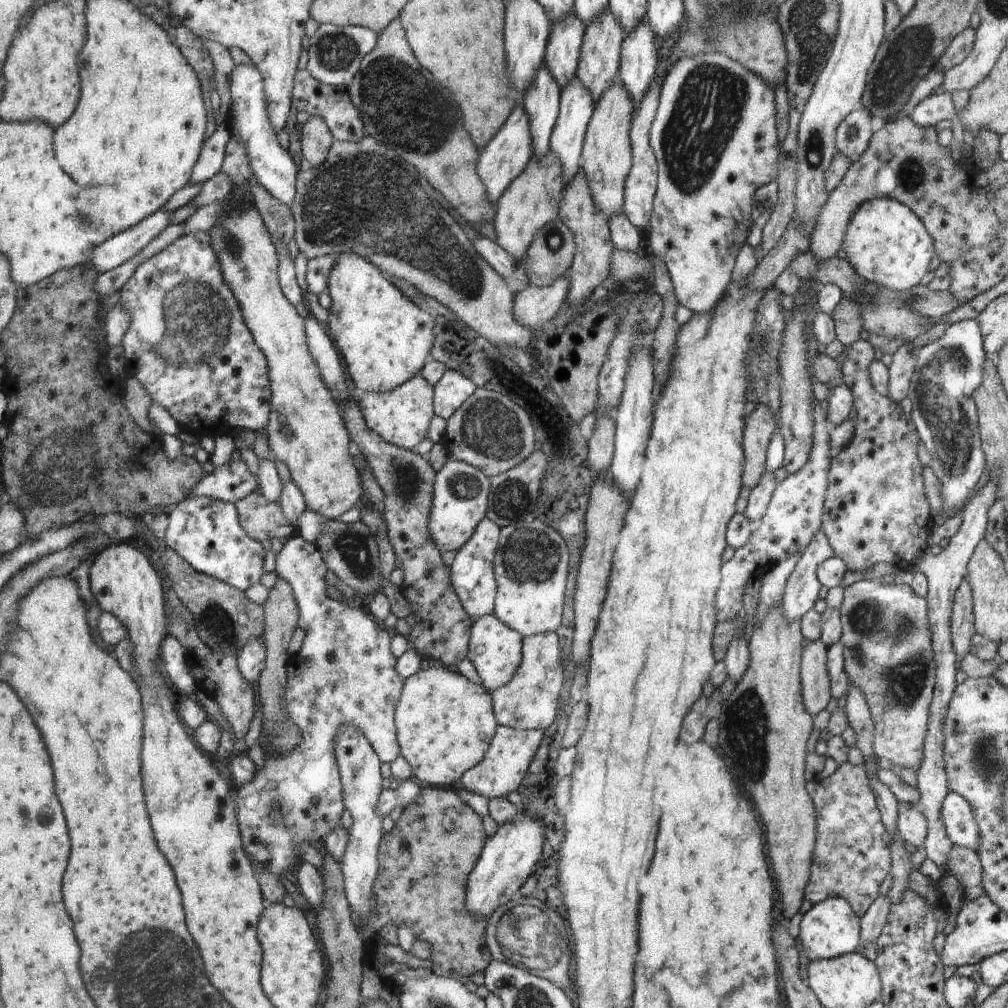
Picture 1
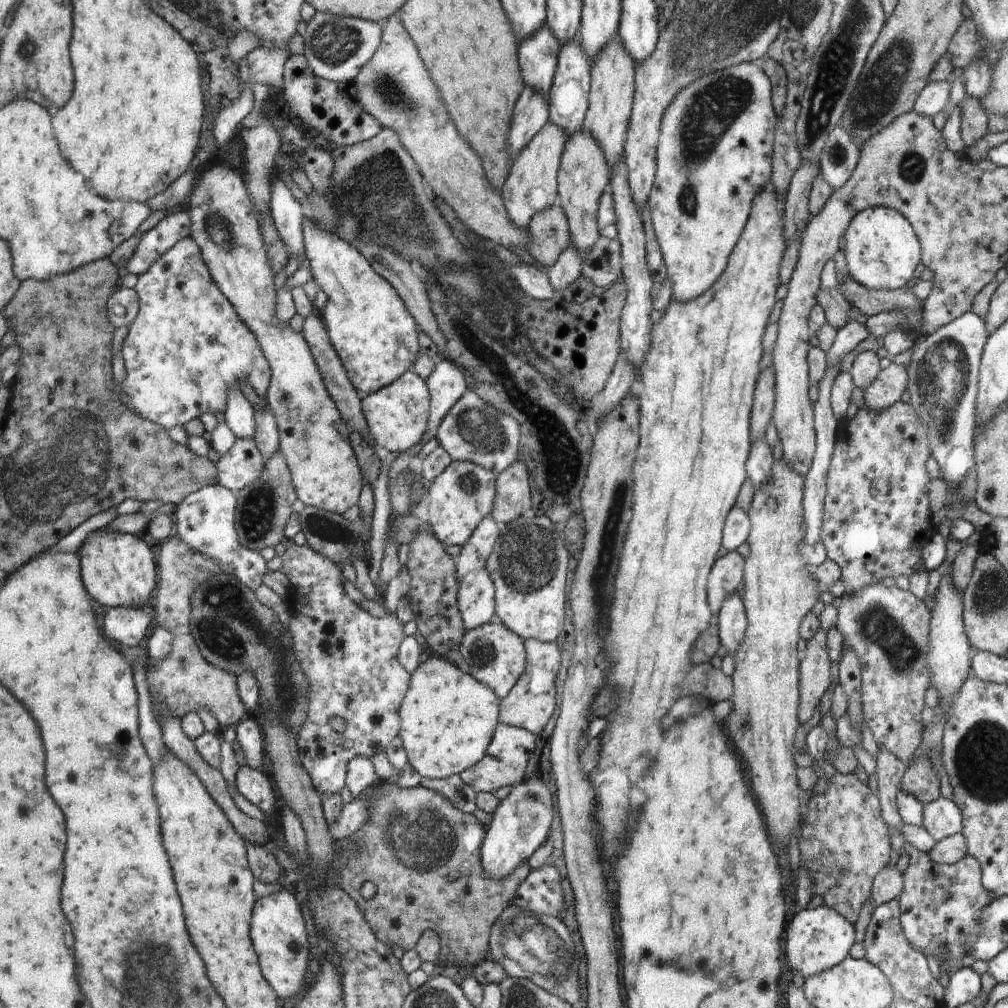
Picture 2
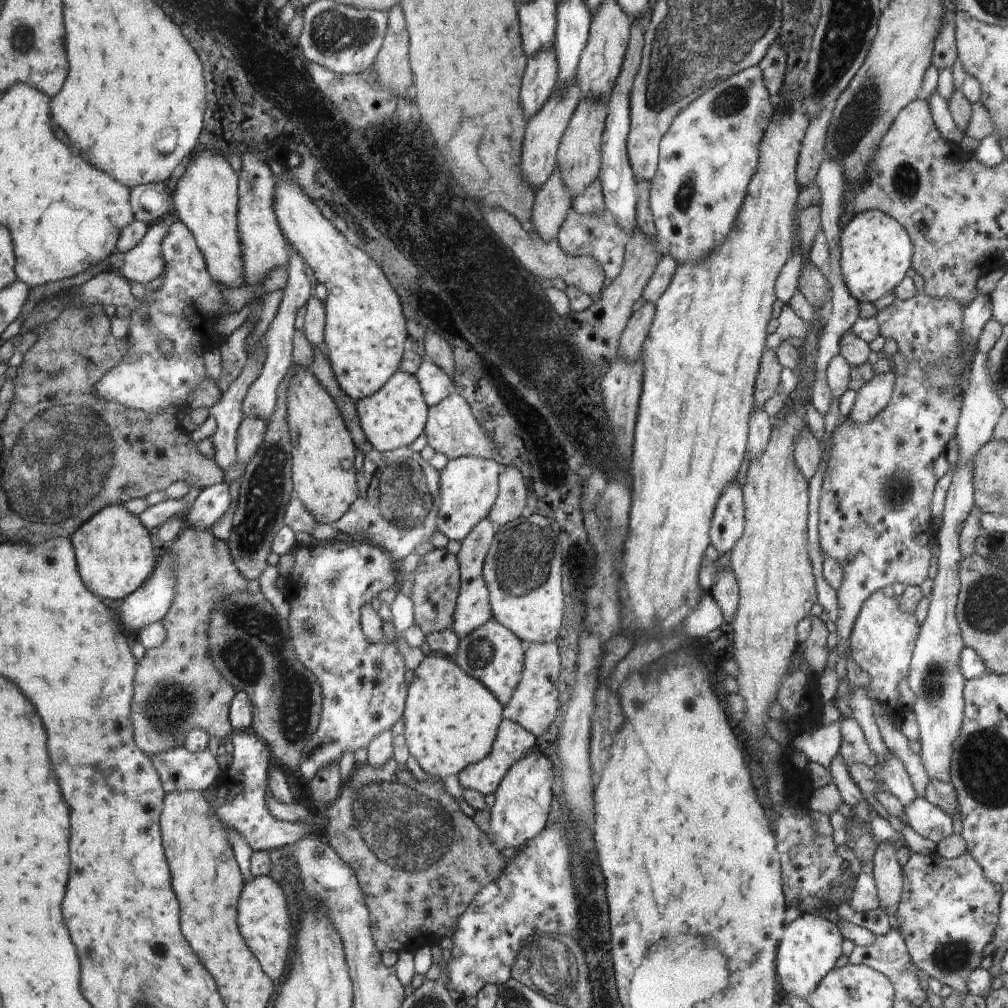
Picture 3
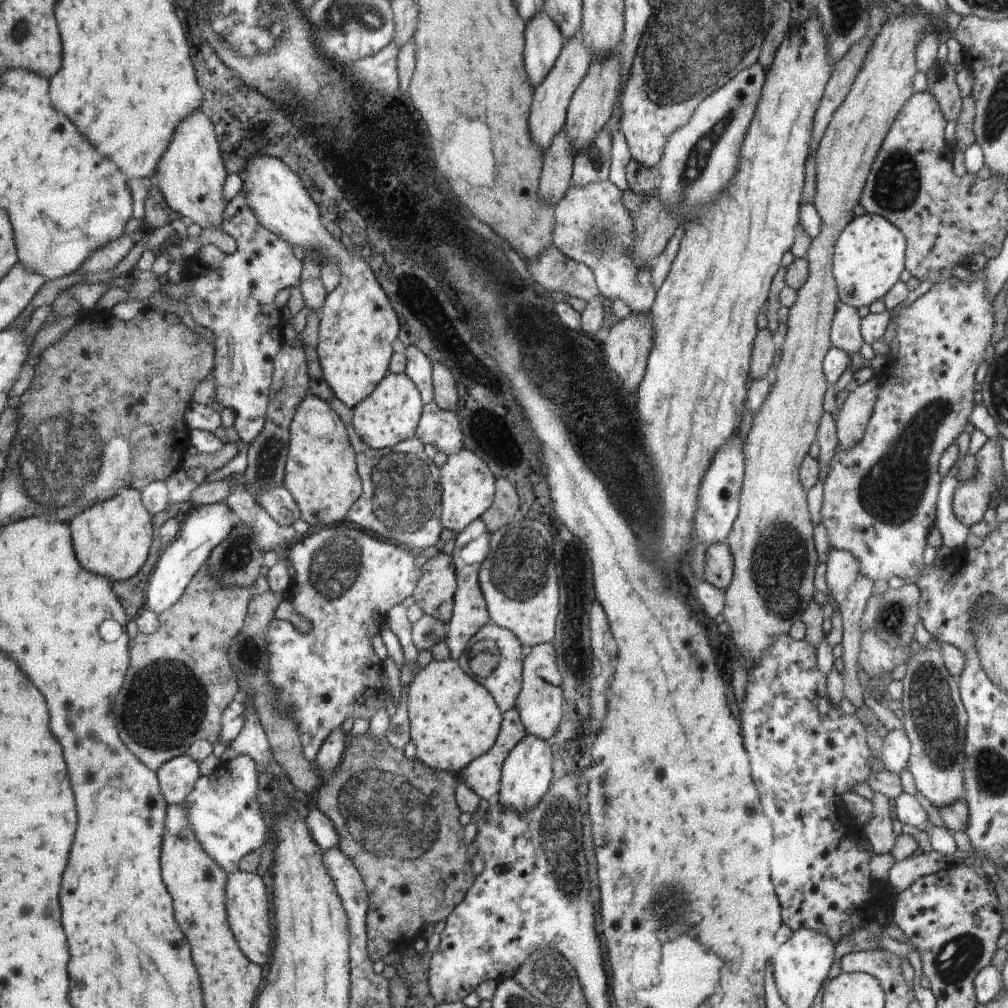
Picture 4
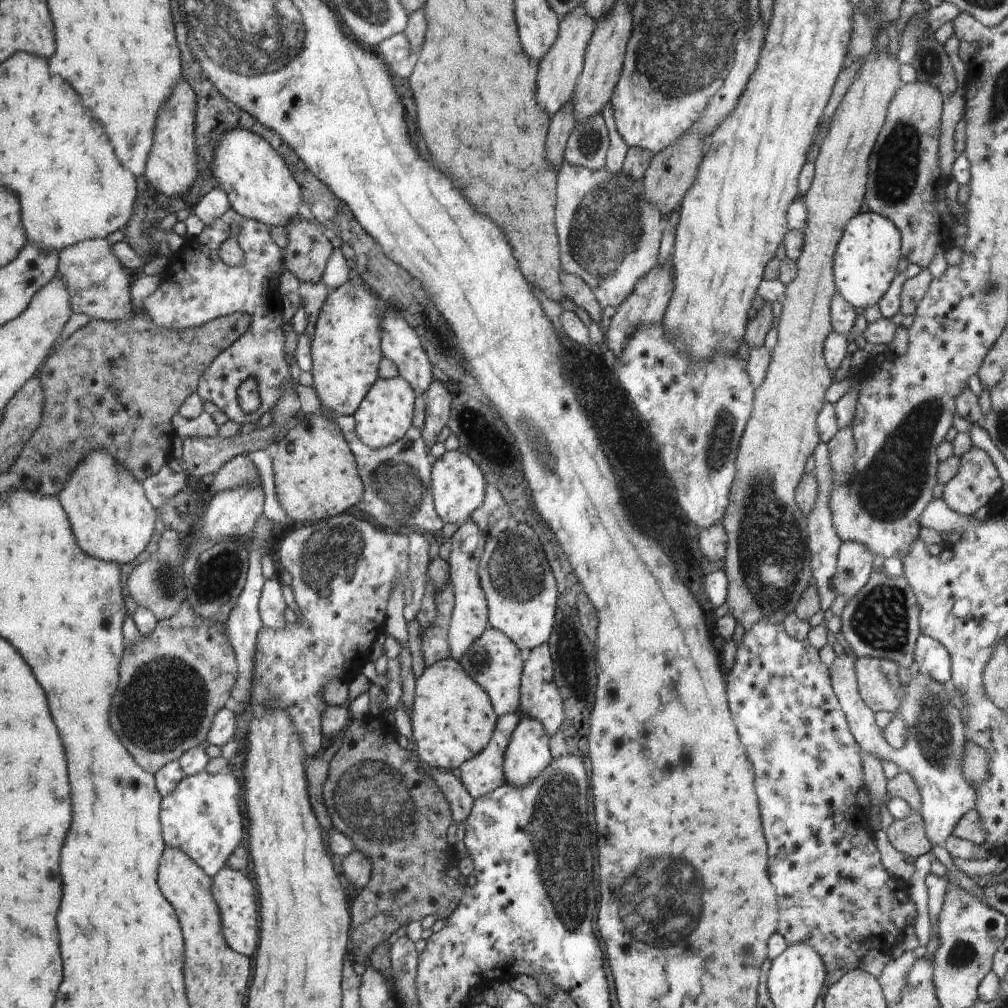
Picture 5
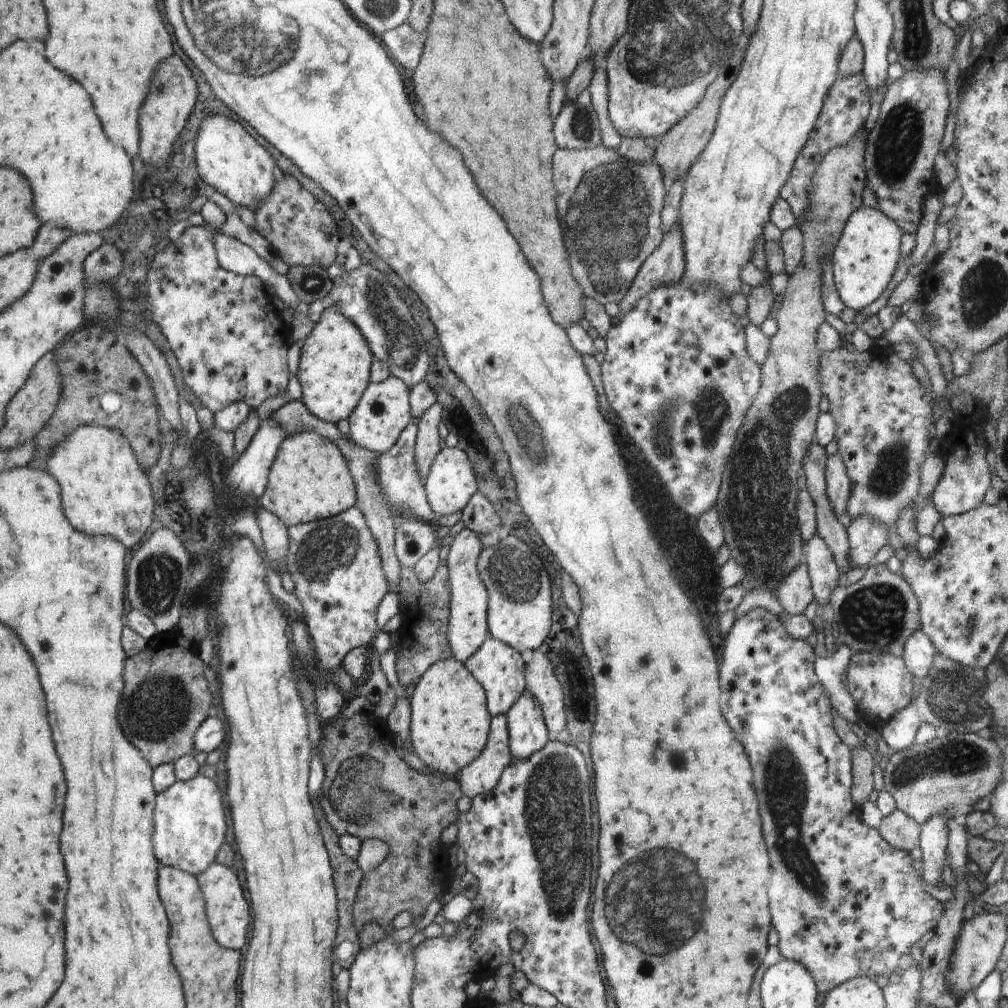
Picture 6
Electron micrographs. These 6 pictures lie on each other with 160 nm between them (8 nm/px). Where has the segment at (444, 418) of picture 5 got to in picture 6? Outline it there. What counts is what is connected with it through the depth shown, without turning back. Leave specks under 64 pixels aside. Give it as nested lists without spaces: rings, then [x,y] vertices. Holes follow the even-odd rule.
[[[436,400],[420,418],[417,428],[416,452],[414,452],[414,464],[418,470],[420,480],[425,482],[430,472],[433,461],[439,456],[439,424],[443,420],[444,406]]]

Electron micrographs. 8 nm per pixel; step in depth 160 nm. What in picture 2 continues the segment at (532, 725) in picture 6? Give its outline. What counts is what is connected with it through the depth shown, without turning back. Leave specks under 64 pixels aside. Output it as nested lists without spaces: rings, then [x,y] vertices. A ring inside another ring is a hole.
[[[530,775],[513,786],[491,814],[482,844],[482,865],[489,877],[508,876],[518,865],[528,863],[528,858],[543,845],[550,834],[554,804],[550,790],[540,775]]]

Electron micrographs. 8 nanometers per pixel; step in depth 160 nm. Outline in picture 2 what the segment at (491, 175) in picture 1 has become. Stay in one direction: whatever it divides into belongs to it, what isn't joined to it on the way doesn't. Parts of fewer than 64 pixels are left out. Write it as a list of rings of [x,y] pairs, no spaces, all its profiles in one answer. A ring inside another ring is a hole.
[[[526,87],[523,90],[522,96],[519,97],[518,104],[516,104],[516,110],[514,110],[514,118],[508,136],[507,147],[513,156],[513,164],[515,156],[527,146],[528,142],[534,140],[535,134],[550,120],[549,101],[540,91],[532,87]]]

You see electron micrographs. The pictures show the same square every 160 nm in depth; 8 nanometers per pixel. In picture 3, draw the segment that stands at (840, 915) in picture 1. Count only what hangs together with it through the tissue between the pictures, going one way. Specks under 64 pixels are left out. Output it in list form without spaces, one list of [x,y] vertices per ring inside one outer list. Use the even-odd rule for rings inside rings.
[[[820,914],[800,915],[788,925],[784,938],[779,944],[776,966],[785,995],[792,994],[802,1000],[810,997],[823,978],[834,968],[840,956],[842,956],[842,936],[838,926],[824,920]]]

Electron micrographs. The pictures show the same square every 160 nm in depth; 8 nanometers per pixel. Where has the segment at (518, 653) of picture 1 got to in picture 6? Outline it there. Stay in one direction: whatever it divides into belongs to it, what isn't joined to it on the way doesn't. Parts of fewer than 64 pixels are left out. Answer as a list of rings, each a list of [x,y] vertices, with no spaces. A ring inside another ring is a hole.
[[[490,631],[482,646],[476,650],[476,654],[468,658],[465,666],[480,686],[487,691],[487,710],[491,711],[493,718],[508,713],[524,694],[524,688],[527,688],[524,686],[522,656],[512,646],[494,638]]]

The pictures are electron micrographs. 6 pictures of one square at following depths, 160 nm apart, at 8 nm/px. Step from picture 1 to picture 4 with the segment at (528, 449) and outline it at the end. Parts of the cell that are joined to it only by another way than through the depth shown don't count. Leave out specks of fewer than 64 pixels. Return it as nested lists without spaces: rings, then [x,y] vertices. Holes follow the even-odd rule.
[[[434,400],[424,405],[415,437],[423,444],[434,444],[448,455],[463,448],[463,434],[455,412],[446,411]]]

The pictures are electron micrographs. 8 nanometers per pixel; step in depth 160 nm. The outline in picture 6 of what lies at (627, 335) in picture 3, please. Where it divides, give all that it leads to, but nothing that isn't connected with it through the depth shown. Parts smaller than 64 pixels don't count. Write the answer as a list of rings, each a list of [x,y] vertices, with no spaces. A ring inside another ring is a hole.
[[[602,144],[588,150],[562,149],[556,154],[556,190],[560,190],[560,218],[564,218],[564,234],[568,234],[571,271],[583,288],[583,295],[594,298],[600,305],[620,302],[631,289],[640,266],[663,244],[662,213],[666,190],[662,170],[654,159],[636,164]]]

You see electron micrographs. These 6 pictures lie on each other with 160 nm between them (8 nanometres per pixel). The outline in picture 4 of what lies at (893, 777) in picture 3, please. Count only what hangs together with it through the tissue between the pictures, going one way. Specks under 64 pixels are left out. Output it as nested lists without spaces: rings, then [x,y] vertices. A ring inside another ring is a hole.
[[[903,728],[893,729],[883,738],[882,764],[886,771],[899,776],[907,768],[910,743]]]

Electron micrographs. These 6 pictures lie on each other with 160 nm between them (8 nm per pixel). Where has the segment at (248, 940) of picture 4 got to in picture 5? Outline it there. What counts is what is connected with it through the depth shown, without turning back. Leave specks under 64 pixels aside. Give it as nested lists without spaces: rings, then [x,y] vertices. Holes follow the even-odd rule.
[[[224,868],[214,876],[214,898],[222,915],[223,935],[232,950],[240,950],[240,954],[254,954],[258,944],[258,904],[250,878],[242,872]]]

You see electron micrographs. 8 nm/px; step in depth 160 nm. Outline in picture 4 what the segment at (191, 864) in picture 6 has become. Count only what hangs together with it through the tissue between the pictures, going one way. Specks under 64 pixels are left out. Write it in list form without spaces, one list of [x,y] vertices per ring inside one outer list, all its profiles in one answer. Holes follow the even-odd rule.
[[[249,755],[219,764],[211,774],[199,776],[194,790],[183,802],[196,840],[204,852],[228,875],[237,871],[242,858],[262,846],[268,836],[268,824],[262,820],[260,806],[256,802],[256,769],[257,766],[254,766]]]

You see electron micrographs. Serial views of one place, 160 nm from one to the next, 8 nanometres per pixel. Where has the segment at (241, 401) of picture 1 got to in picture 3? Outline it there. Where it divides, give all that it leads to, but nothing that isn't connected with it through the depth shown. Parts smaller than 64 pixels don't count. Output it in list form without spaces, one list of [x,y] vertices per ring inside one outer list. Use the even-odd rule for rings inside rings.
[[[175,219],[163,240],[162,256],[167,262],[167,274],[163,286],[149,301],[140,301],[139,311],[131,315],[132,325],[128,334],[133,342],[131,354],[122,365],[116,367],[104,377],[102,382],[99,382],[99,386],[96,386],[96,393],[109,399],[116,399],[133,409],[145,410],[149,413],[169,409],[174,403],[179,404],[179,410],[180,408],[190,410],[190,404],[187,401],[188,394],[198,387],[201,380],[209,377],[203,365],[203,350],[208,346],[220,348],[224,343],[216,341],[216,325],[223,316],[231,314],[224,311],[220,289],[208,274],[207,263],[202,254],[198,252],[198,248],[199,245],[192,231],[184,224],[184,221]],[[144,314],[148,314],[149,323],[146,323]],[[161,338],[167,338],[173,342],[174,351],[171,355],[162,354]],[[194,343],[201,344],[201,352],[198,355],[190,350]]]

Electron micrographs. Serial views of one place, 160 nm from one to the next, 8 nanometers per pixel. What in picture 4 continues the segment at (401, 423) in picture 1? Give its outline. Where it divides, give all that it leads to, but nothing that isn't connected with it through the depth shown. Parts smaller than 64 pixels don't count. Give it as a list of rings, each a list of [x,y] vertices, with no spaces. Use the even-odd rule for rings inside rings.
[[[388,373],[378,388],[362,404],[353,408],[353,431],[370,448],[380,450],[408,440],[418,432],[419,418],[423,414],[424,403],[418,387],[406,373]]]

